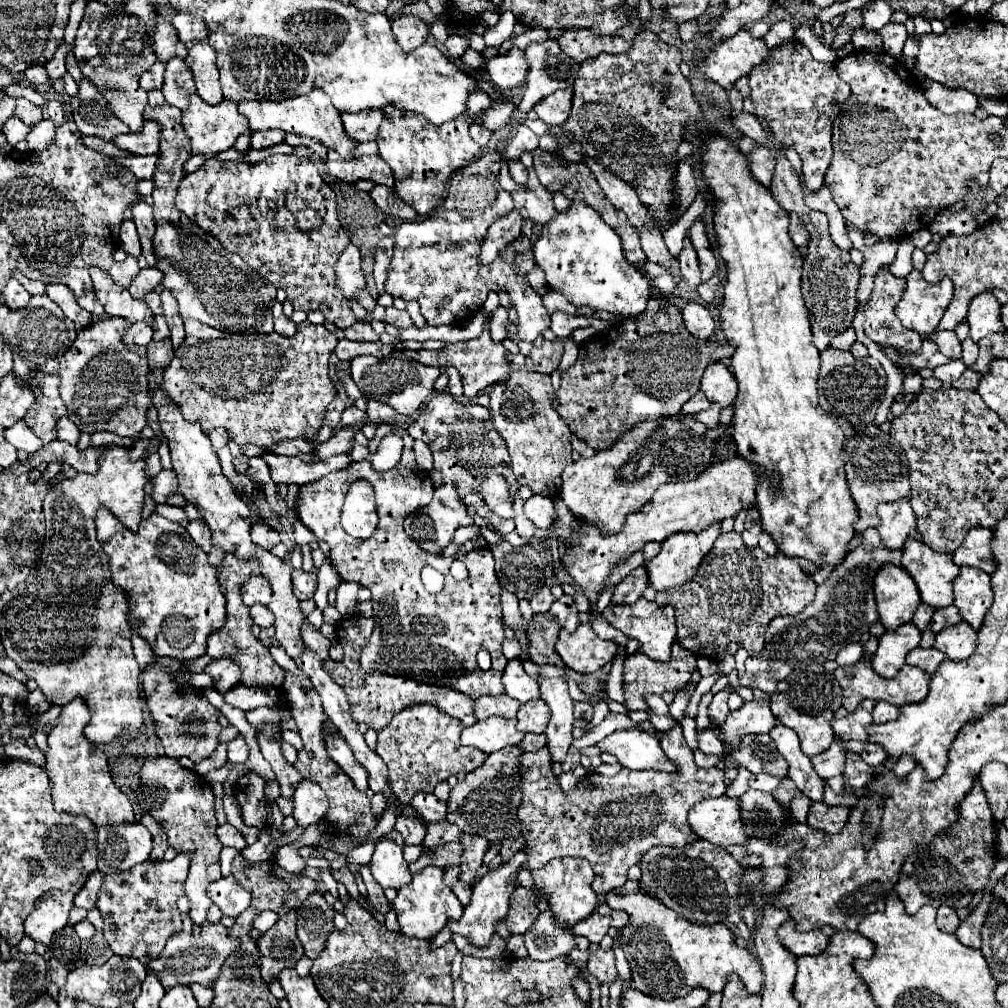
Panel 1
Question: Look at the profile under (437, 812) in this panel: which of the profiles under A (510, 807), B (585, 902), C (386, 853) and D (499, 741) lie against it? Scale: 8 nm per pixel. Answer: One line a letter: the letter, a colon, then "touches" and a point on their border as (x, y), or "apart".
A: touches (446, 810)
B: apart
C: apart
D: apart

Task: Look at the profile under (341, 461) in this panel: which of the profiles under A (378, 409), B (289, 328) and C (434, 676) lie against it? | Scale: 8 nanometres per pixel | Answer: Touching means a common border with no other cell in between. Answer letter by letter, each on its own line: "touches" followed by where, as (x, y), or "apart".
A: apart
B: apart
C: touches (326, 474)

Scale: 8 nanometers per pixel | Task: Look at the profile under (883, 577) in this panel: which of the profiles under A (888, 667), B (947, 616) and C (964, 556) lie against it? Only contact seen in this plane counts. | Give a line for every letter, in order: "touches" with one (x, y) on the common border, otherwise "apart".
A: touches (898, 626)
B: apart
C: apart

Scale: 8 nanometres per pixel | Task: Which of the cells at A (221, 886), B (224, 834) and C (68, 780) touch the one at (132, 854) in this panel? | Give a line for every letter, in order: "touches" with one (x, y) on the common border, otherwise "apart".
A: apart
B: apart
C: touches (115, 824)

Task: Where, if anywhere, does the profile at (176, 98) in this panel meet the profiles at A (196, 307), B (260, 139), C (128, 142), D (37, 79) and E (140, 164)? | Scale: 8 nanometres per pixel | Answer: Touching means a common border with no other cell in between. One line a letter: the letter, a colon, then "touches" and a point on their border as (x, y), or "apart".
A: touches (175, 106)
B: apart
C: apart
D: apart
E: apart

